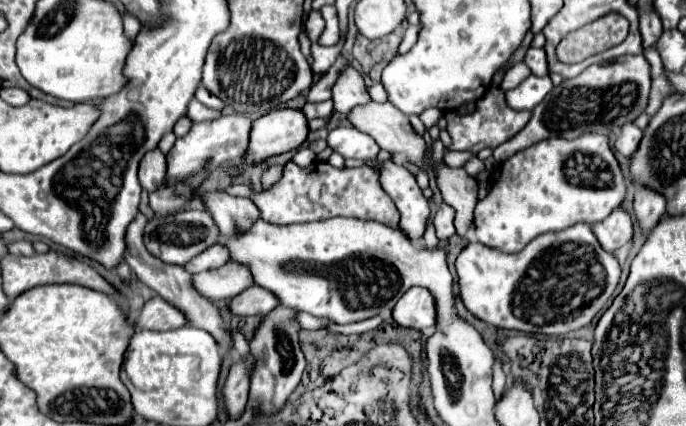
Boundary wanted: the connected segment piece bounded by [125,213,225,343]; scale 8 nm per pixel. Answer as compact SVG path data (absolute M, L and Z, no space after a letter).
M137 213L135 219L131 221L131 225L127 227L127 233L125 233L125 245L127 245L125 247L125 261L129 263L129 267L137 273L137 277L147 287L157 291L171 305L179 307L187 315L189 325L209 331L219 343L223 343L225 341L223 339L225 323L223 323L223 319L219 315L219 309L217 309L217 305L213 301L207 301L207 297L199 297L199 293L195 293L195 287L191 285L191 273L187 273L179 265L167 265L165 261L159 261L159 257L151 257L151 253L147 253L147 247L145 247L145 241L143 241L143 229L145 229L147 221L149 219L143 213Z

